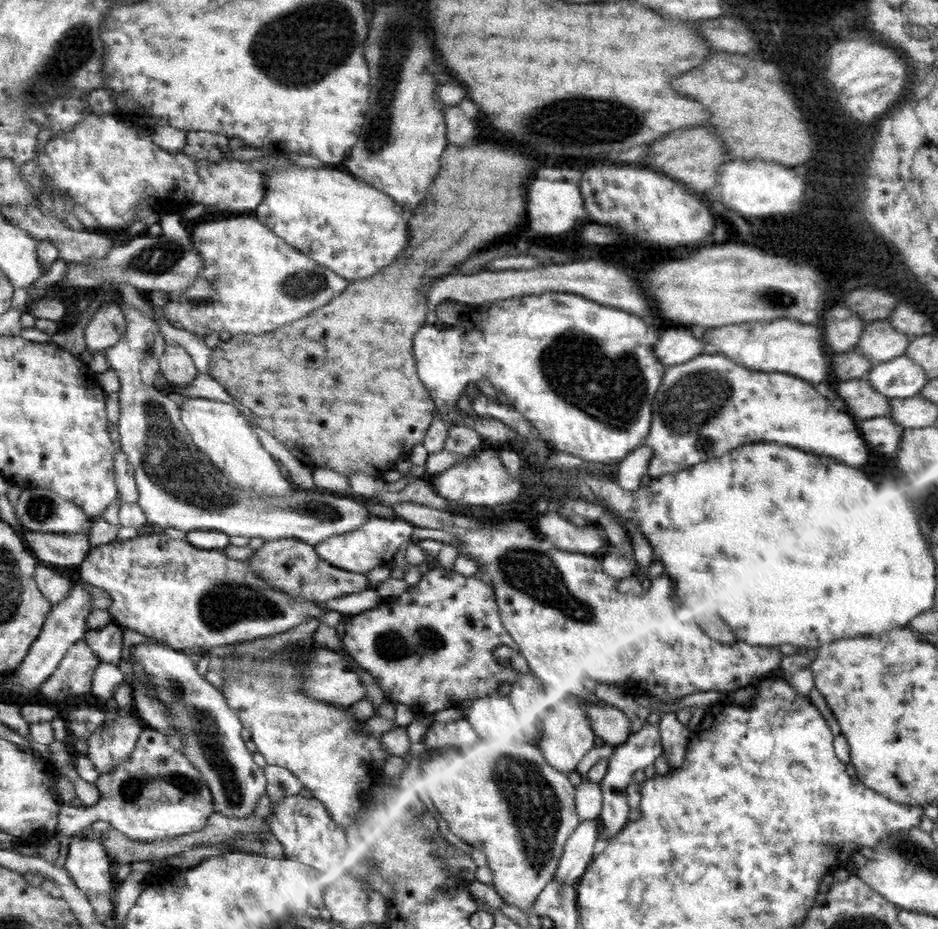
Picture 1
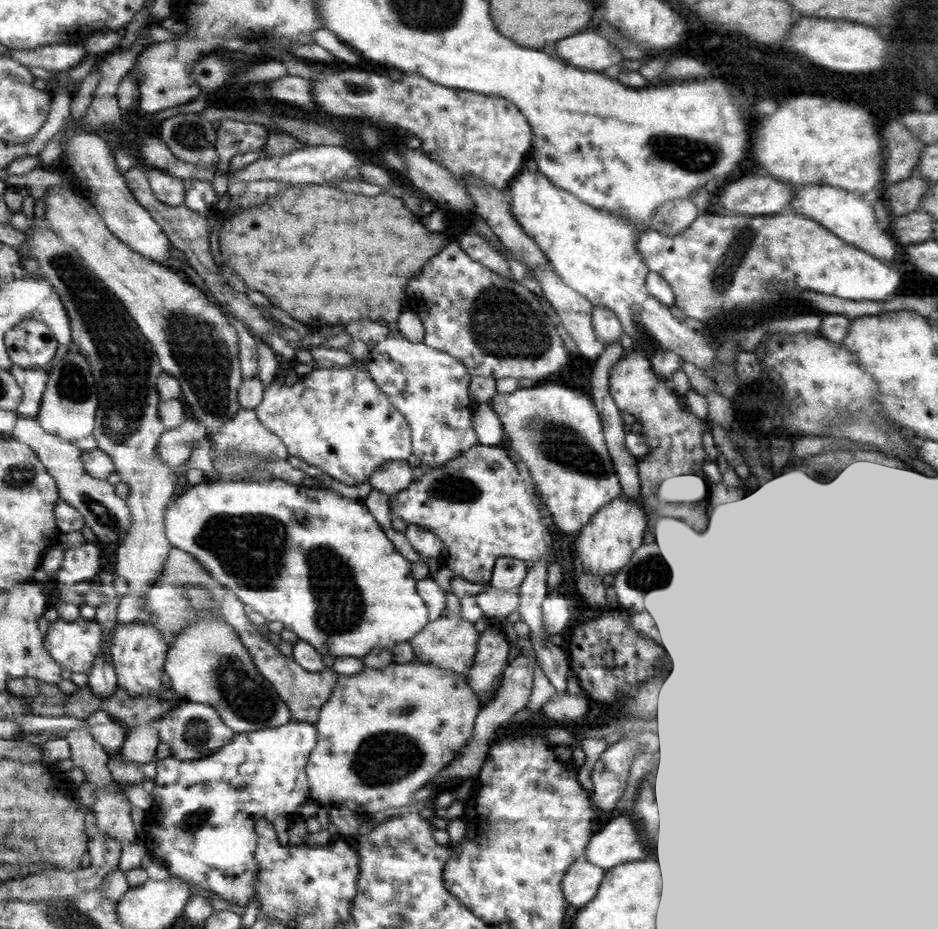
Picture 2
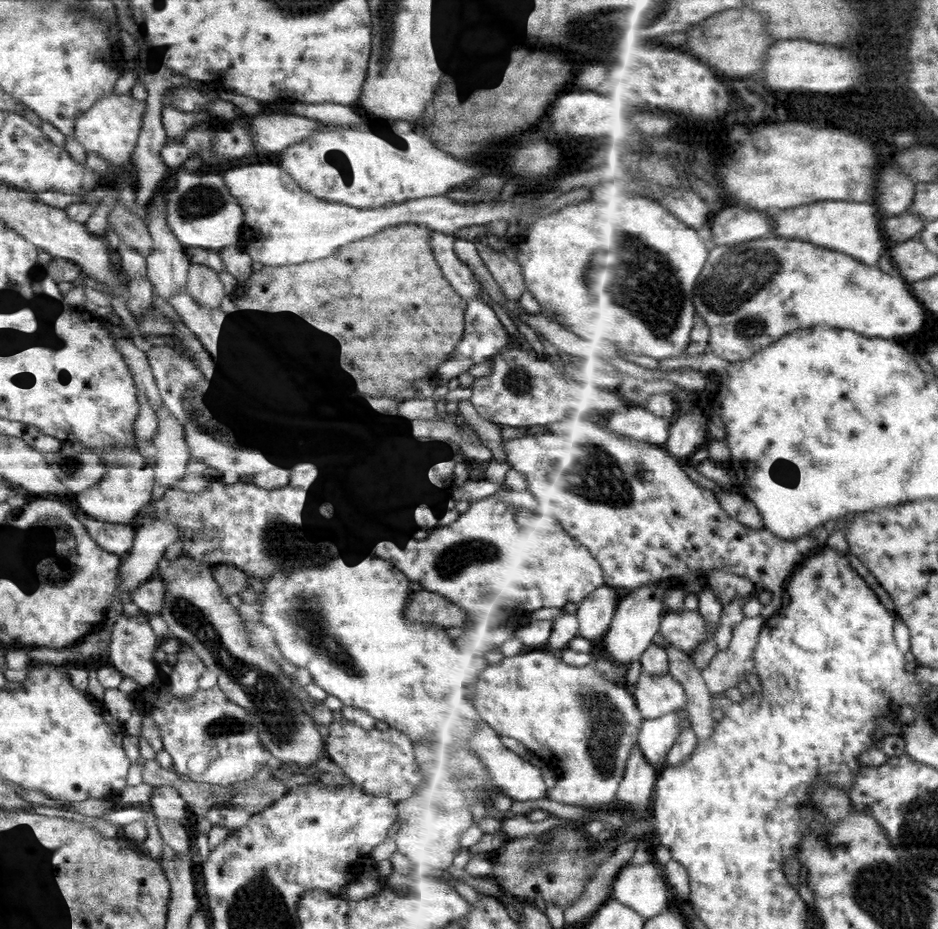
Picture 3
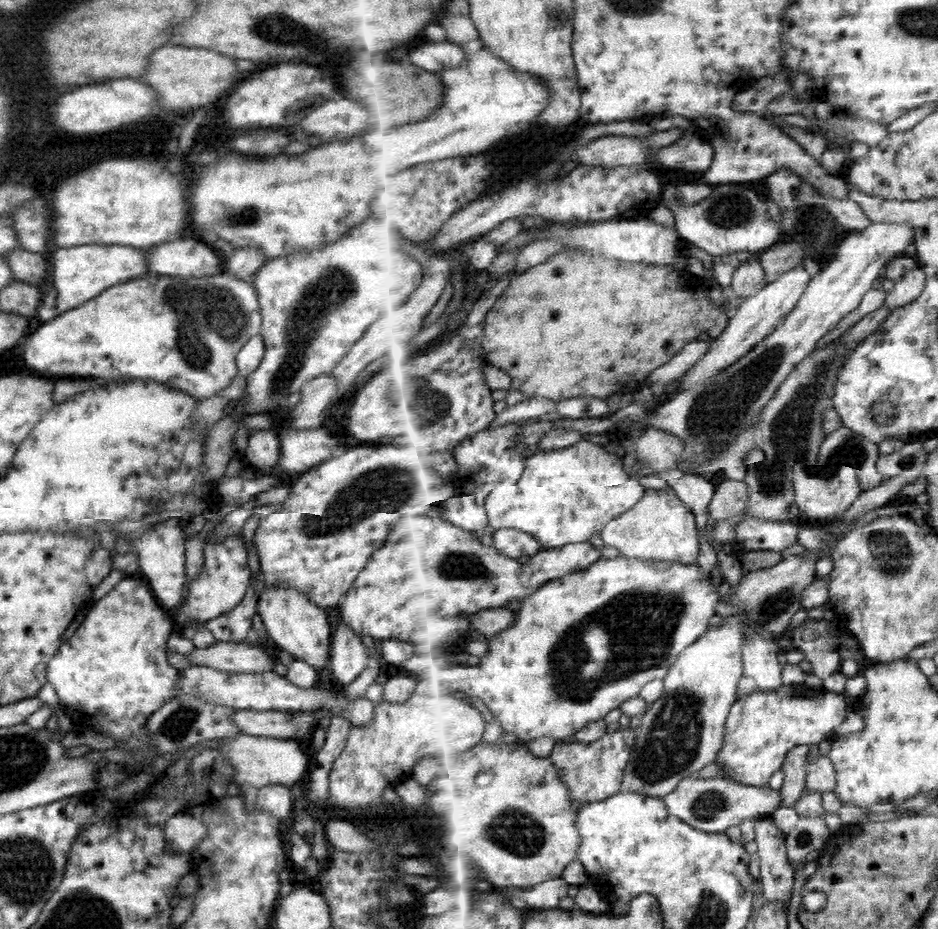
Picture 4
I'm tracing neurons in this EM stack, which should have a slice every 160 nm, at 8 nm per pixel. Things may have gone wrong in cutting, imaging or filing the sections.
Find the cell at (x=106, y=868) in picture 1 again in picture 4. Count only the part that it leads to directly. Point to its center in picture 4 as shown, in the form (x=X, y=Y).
(x=791, y=789)

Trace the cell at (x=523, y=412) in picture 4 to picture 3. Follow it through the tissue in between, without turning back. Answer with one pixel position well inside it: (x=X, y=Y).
(x=492, y=435)

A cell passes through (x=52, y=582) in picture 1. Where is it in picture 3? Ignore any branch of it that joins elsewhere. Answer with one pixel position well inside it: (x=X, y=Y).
(x=119, y=539)

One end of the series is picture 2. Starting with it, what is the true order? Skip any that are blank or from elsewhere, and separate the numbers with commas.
2, 4, 3, 1

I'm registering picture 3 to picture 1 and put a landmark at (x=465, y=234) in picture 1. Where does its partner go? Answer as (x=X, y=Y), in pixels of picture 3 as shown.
(x=483, y=156)

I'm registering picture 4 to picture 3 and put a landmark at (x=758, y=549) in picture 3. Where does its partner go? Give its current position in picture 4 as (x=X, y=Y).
(x=188, y=586)

